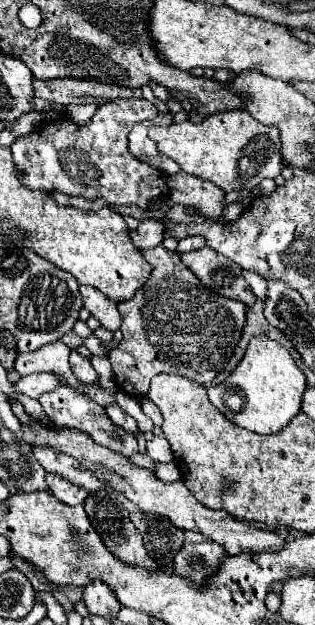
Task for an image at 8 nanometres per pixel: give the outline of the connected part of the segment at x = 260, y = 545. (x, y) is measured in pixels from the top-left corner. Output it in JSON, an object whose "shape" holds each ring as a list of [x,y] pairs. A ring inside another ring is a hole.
{"shape":[[[33,419],[29,427],[23,425],[23,437],[29,441],[29,445],[55,447],[55,449],[61,449],[61,451],[77,457],[81,463],[85,463],[87,469],[93,469],[93,473],[97,473],[97,477],[101,477],[101,481],[109,481],[109,485],[113,485],[113,489],[121,491],[143,513],[163,515],[175,527],[179,527],[183,531],[197,531],[197,533],[205,535],[209,541],[213,541],[217,545],[223,545],[227,555],[277,551],[277,549],[281,549],[285,545],[285,539],[279,537],[275,531],[261,529],[261,527],[255,527],[255,525],[247,525],[247,523],[235,519],[233,515],[229,515],[225,511],[213,511],[213,509],[201,505],[197,499],[193,499],[193,495],[183,485],[183,481],[163,483],[163,481],[159,481],[155,477],[153,471],[141,469],[141,467],[129,463],[125,457],[117,457],[115,453],[109,453],[109,449],[99,447],[87,433],[81,433],[81,431],[75,431],[75,429],[55,429],[55,431],[49,431],[49,429],[41,427]]]}

